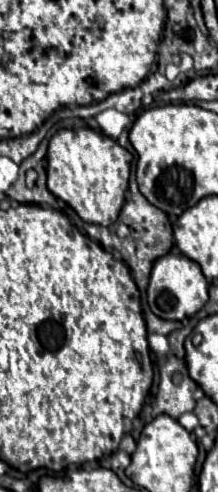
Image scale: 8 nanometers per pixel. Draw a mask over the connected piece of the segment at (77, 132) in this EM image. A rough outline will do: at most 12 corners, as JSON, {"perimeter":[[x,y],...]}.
{"perimeter":[[60,129],[48,189],[96,225],[118,219],[132,155],[102,131]]}

